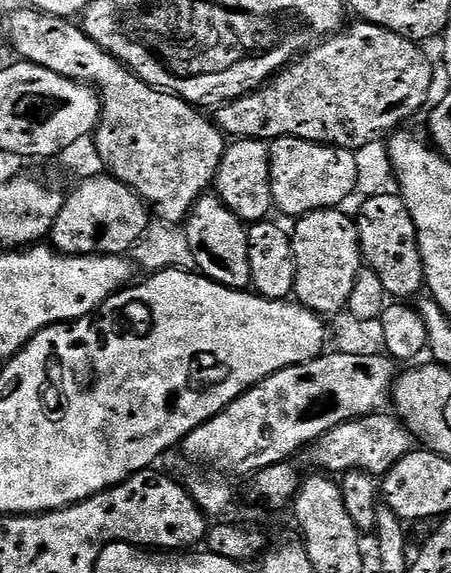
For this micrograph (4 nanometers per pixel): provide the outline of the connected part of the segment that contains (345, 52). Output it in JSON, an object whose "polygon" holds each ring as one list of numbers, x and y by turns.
{"polygon":[[367,23,355,24,356,25,352,26,349,24,343,31,331,34,323,38,319,43,313,44,311,48,301,53,299,57,289,61,276,76,268,78,267,82,261,85,259,89,253,89,251,93,244,93,240,97,235,97,233,101,225,101,214,113,214,120,217,127,220,128,220,132,232,139,267,141,271,143,283,137,293,137,294,139,313,141,319,145,330,145,338,149,360,151,363,145,368,145,371,141,378,140,380,136,383,138,385,135,391,134,400,126,408,123,408,120,410,120,424,104,426,104,425,106,429,104,428,92,432,89,432,65,428,62,427,55,420,50,423,48,421,48,417,42,406,39,394,31]]}

